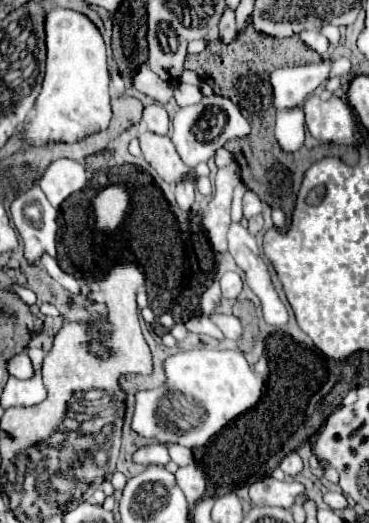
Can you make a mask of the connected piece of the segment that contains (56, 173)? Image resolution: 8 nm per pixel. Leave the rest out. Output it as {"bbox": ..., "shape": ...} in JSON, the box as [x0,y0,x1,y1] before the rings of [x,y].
{"bbox":[39,159,91,209],"shape":[[[57,159],[55,163],[49,165],[45,175],[41,177],[39,187],[49,199],[49,203],[55,209],[59,209],[69,195],[85,189],[89,179],[91,175],[85,171],[81,163],[75,163],[69,159]]]}

